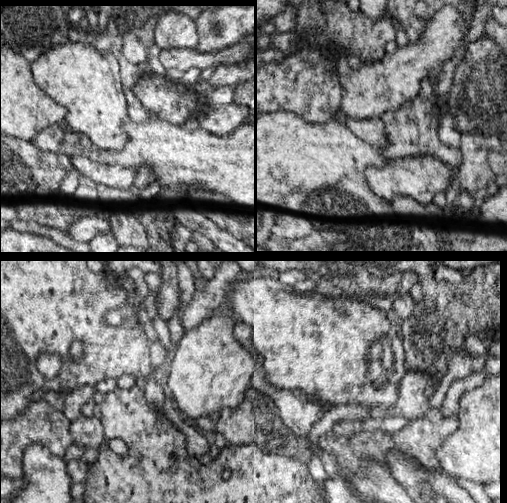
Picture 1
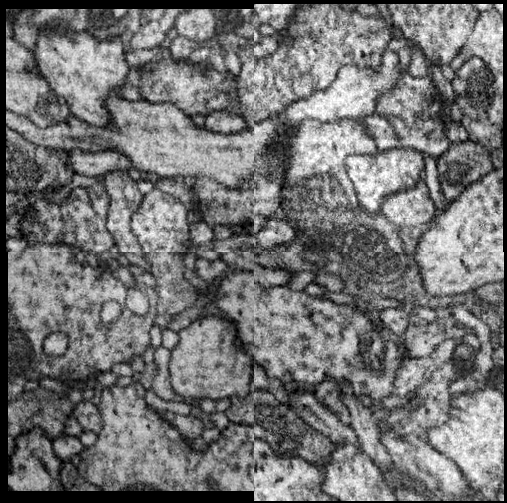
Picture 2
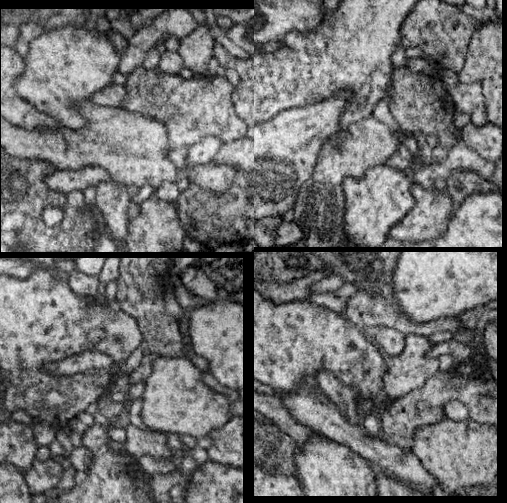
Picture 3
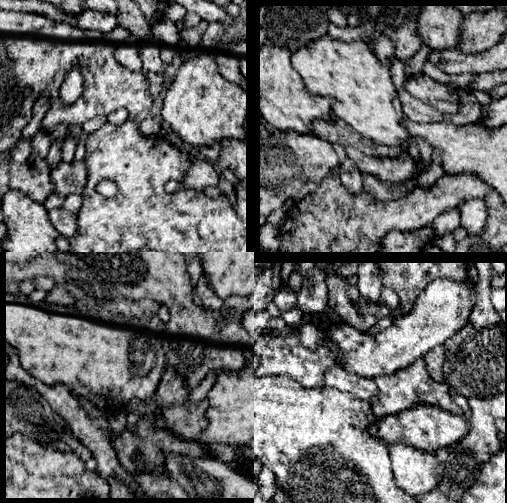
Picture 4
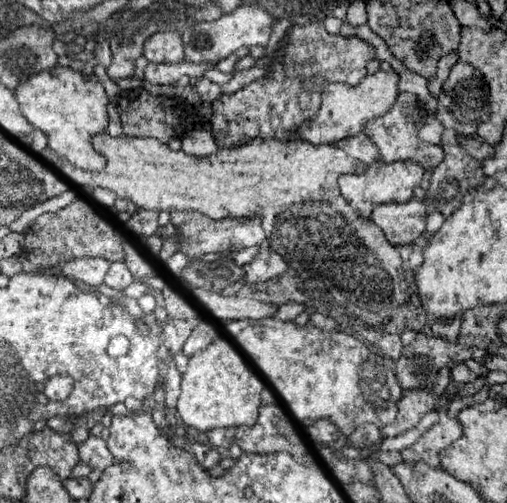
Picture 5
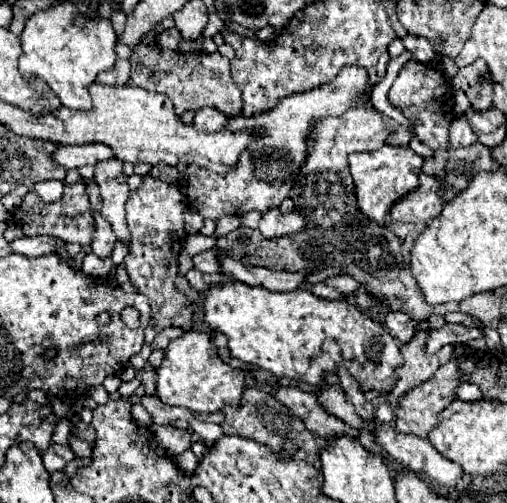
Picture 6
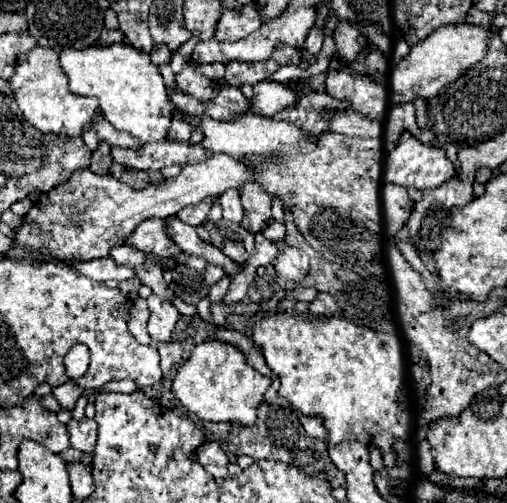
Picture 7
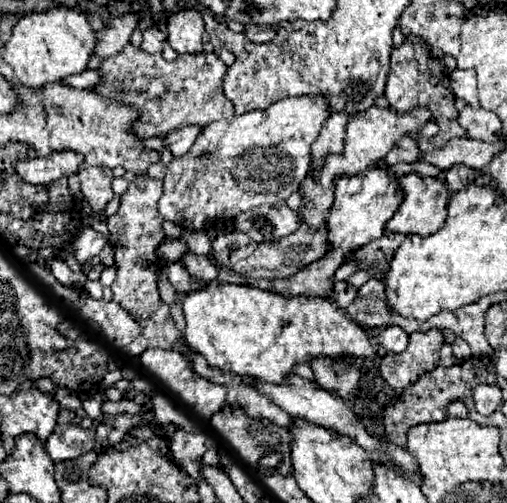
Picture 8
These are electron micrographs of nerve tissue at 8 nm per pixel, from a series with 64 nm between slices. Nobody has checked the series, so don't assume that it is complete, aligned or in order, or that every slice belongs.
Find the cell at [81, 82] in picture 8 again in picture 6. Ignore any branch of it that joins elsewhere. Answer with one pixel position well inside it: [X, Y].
[120, 76]

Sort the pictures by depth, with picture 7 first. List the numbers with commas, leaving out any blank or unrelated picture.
7, 4, 1, 5, 2, 6, 3, 8

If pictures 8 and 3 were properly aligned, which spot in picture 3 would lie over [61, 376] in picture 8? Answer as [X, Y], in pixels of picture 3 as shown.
[32, 411]

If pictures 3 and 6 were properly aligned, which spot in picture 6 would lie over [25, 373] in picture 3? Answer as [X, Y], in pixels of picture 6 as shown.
[37, 352]

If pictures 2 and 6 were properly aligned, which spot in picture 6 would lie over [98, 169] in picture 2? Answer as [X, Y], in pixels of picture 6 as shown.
[93, 160]

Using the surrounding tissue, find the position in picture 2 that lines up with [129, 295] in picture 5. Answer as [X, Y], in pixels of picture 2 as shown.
[124, 265]

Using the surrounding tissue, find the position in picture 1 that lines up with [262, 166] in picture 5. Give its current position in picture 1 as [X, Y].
[286, 145]

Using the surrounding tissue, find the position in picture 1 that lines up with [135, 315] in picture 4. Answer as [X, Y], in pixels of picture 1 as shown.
[387, 292]

